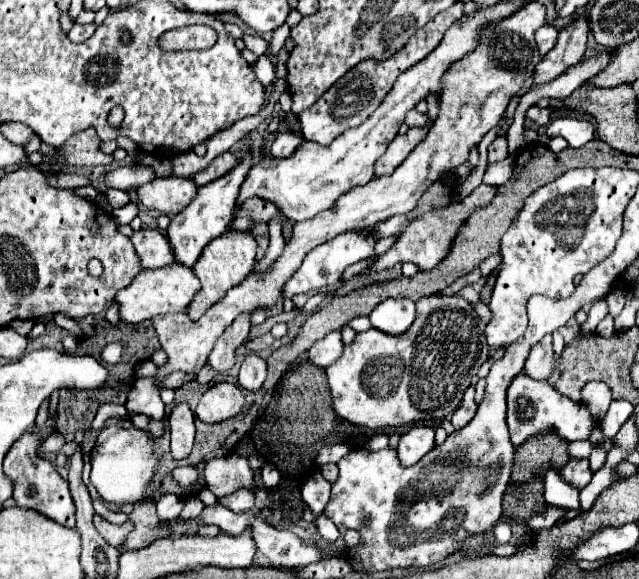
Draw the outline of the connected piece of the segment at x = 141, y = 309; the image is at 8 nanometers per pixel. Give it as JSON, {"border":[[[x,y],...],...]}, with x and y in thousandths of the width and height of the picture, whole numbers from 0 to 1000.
{"border":[[[269,454],[254,465],[241,465],[241,468],[219,468],[197,499],[188,499],[182,506],[182,523],[188,527],[188,534],[185,534],[188,554],[213,561],[228,551],[244,547],[247,541],[291,537],[291,530],[297,527],[297,520],[307,509],[307,499],[313,499],[313,485],[300,472],[300,465],[294,465],[282,454]]]}

